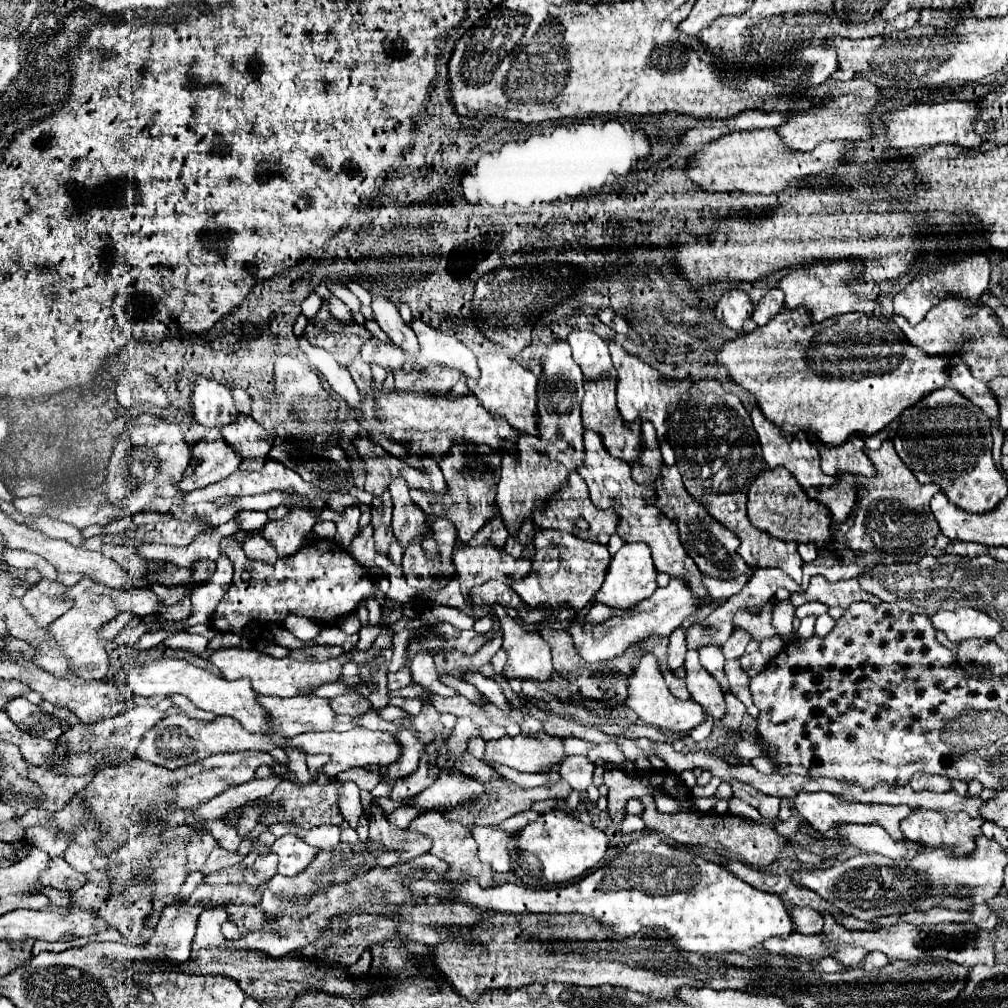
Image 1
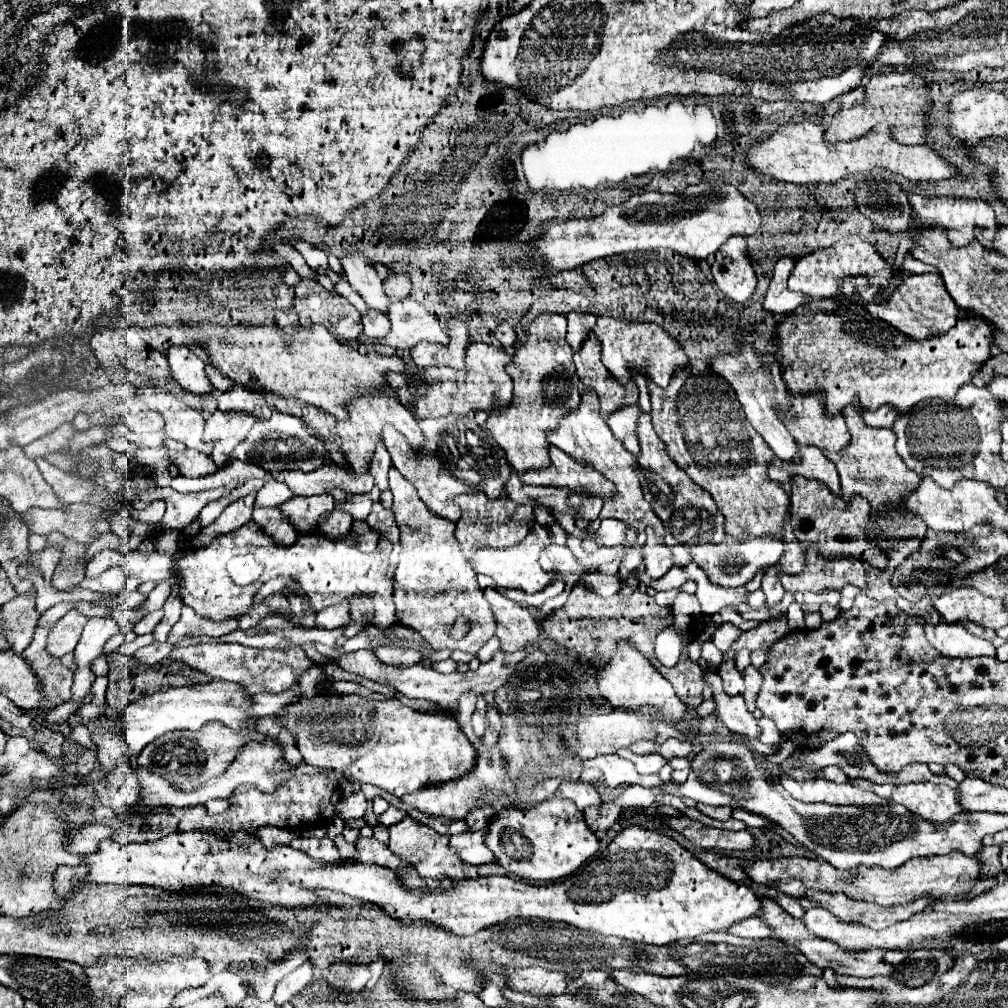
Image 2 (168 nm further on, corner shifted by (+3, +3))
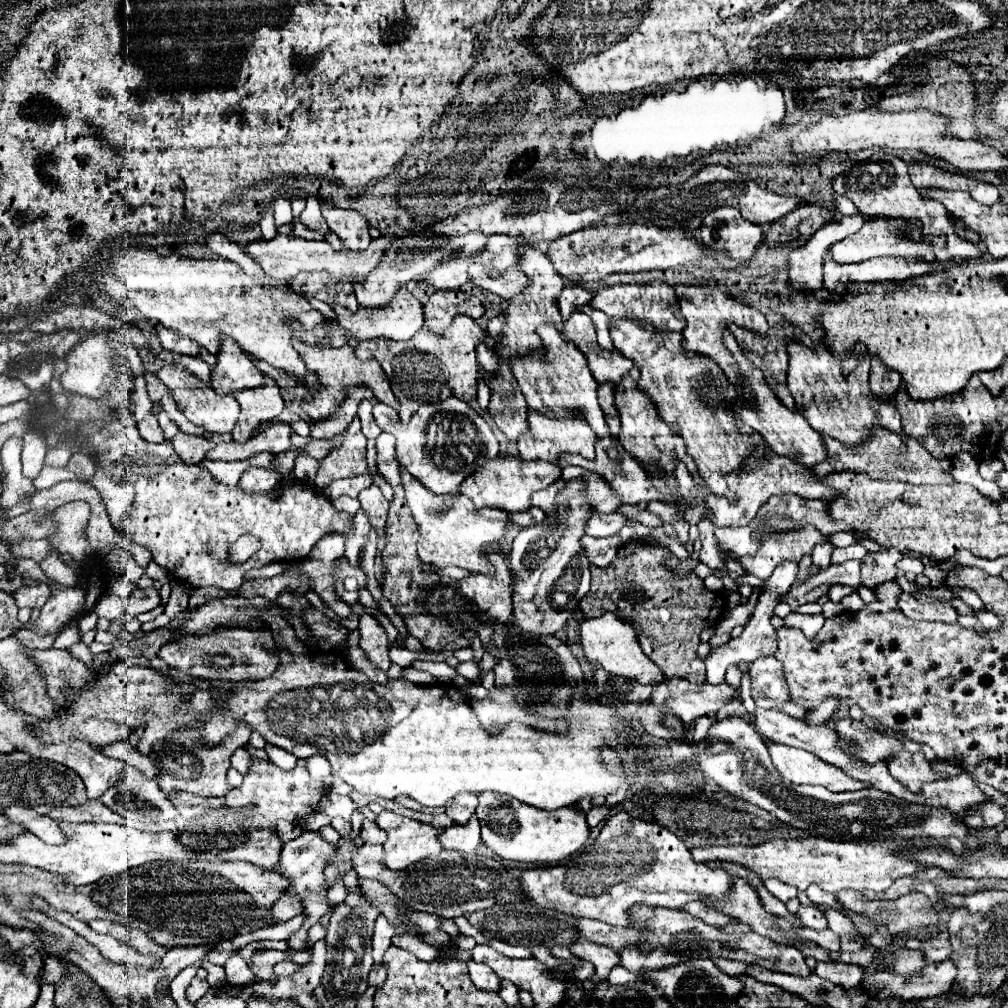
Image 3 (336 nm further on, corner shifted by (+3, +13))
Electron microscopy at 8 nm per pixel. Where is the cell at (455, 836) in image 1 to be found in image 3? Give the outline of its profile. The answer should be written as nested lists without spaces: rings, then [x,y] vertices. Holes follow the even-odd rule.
[[[380,812],[376,816],[376,824],[388,834],[382,864],[390,870],[402,870],[422,858],[442,852],[442,844],[438,840],[440,830],[434,826],[396,816],[392,812]]]

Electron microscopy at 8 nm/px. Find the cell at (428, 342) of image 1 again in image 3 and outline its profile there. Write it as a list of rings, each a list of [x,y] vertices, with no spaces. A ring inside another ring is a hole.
[[[400,292],[400,296],[392,302],[388,302],[386,306],[376,306],[376,308],[364,308],[364,306],[358,306],[356,312],[350,312],[346,306],[342,304],[330,304],[332,312],[334,312],[334,318],[336,320],[330,320],[326,318],[326,322],[336,322],[338,326],[346,328],[356,340],[372,340],[376,336],[386,336],[386,338],[394,338],[394,340],[408,340],[412,338],[424,324],[424,310],[422,310],[422,304],[412,296],[412,294],[404,294]]]

